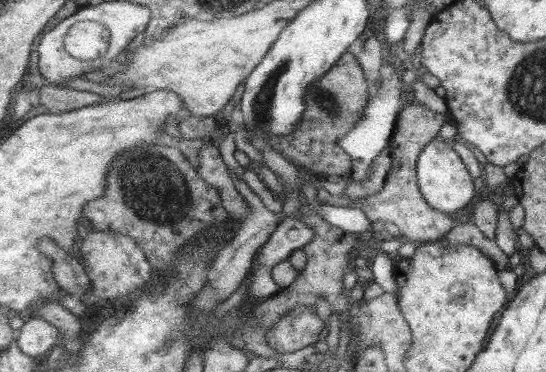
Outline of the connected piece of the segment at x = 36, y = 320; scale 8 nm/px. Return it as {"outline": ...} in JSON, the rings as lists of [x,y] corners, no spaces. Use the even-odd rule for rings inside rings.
{"outline":[[[34,317],[21,327],[17,333],[17,346],[29,356],[41,356],[59,343],[60,332],[43,317]]]}

